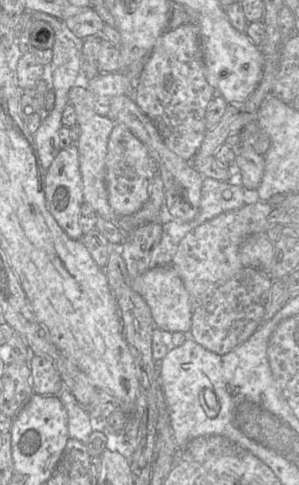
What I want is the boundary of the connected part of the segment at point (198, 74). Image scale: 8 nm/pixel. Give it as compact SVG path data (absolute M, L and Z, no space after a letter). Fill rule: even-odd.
M192 22L161 35L133 87L138 107L155 124L166 146L186 161L191 161L201 146L207 131L206 109L216 94L205 75L199 29Z

